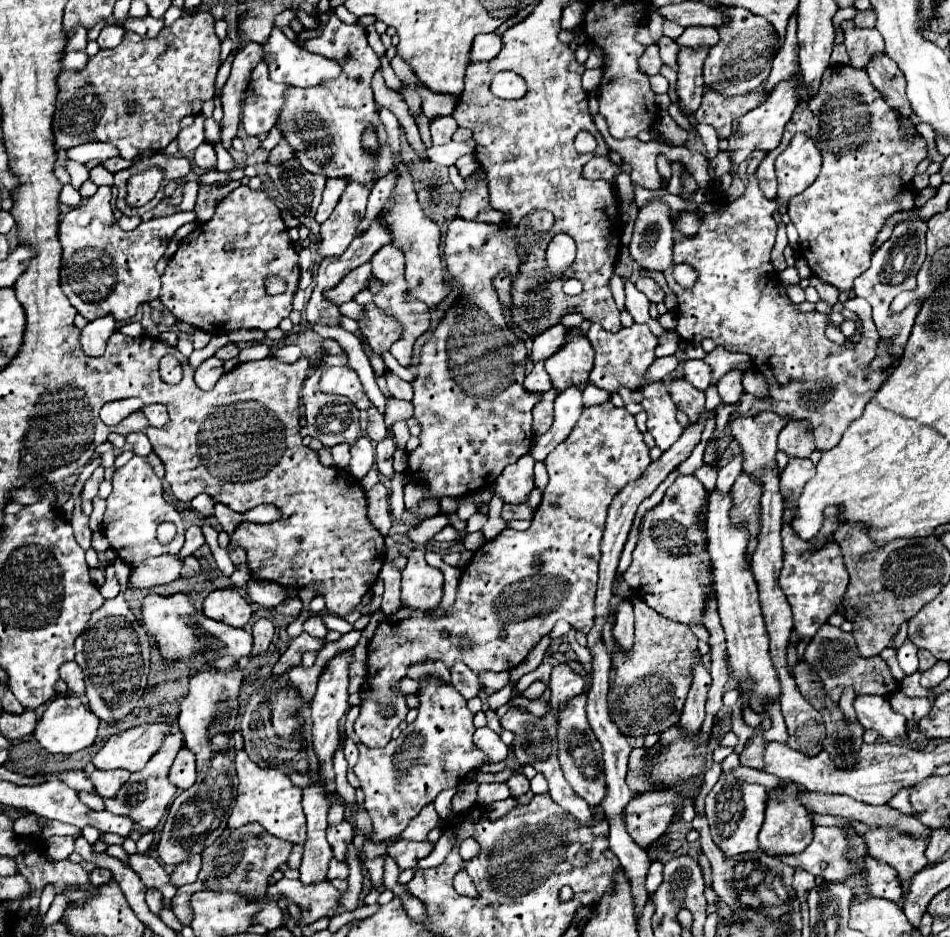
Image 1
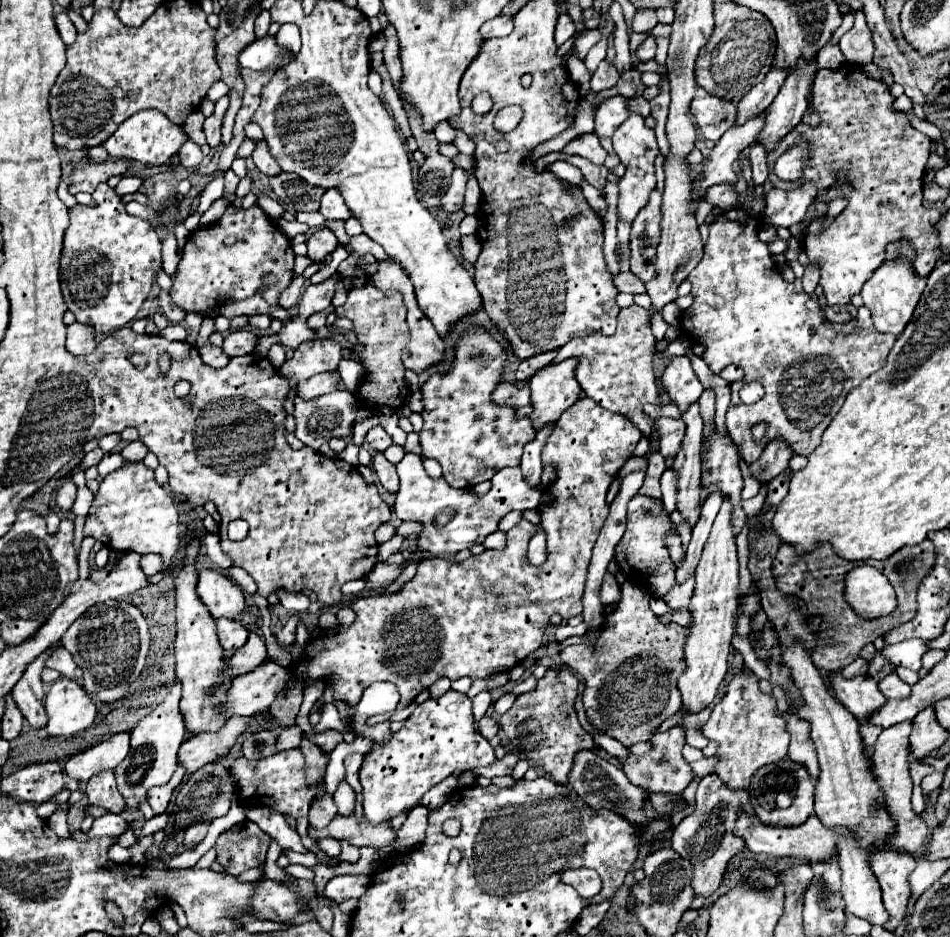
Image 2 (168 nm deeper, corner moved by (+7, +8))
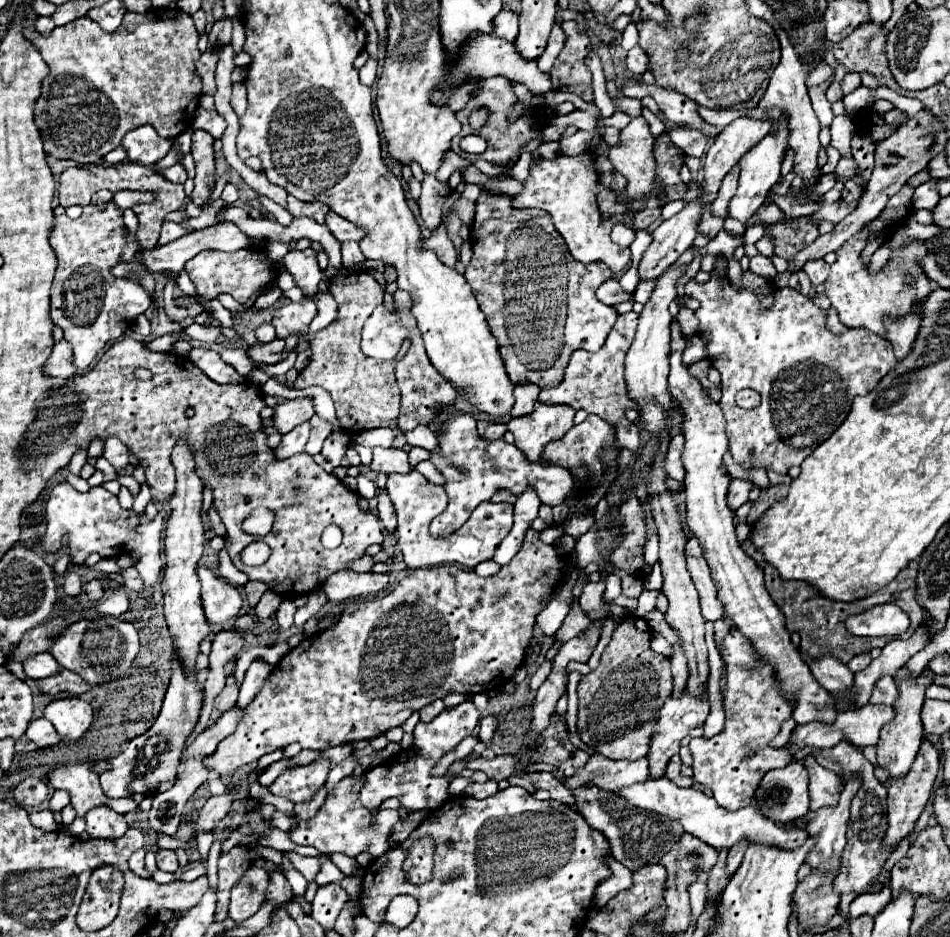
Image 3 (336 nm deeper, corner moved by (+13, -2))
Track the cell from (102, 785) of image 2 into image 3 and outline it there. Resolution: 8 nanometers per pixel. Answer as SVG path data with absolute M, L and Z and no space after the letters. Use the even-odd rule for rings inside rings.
M107 805L93 807L85 815L85 821L87 821L85 831L93 839L115 839L125 835L125 831L129 829L129 823L125 821L125 817Z

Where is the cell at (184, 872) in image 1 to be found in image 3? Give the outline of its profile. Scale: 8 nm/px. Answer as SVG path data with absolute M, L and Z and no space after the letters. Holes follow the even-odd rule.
M233 785L227 787L227 793L223 797L209 797L207 803L203 805L203 809L199 811L199 817L195 821L195 831L213 831L219 821L227 815L231 803L237 799Z

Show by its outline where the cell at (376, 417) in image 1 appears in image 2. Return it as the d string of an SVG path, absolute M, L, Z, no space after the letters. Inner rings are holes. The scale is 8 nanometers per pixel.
M381 425L373 427L369 433L367 433L367 443L369 447L375 451L375 453L383 453L389 445L393 445L391 437L385 433L385 429Z

